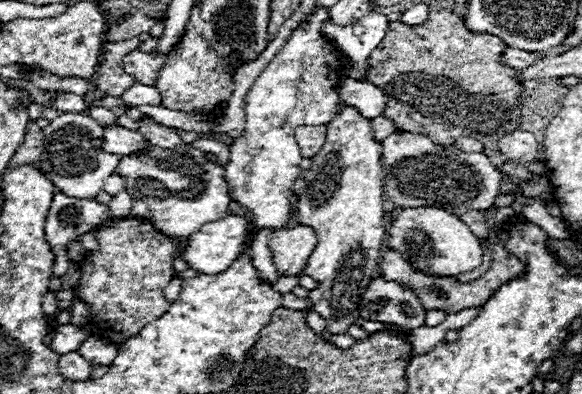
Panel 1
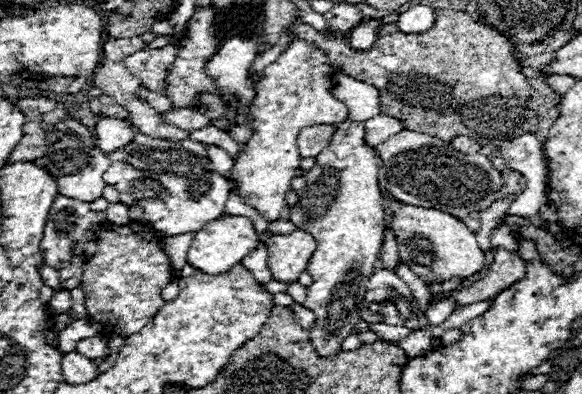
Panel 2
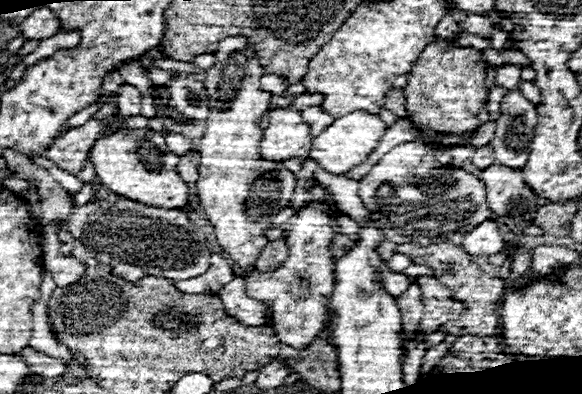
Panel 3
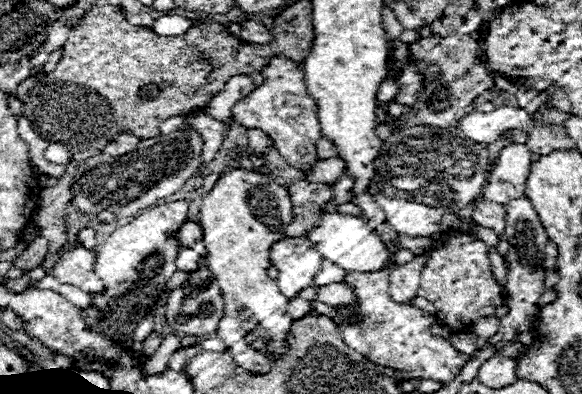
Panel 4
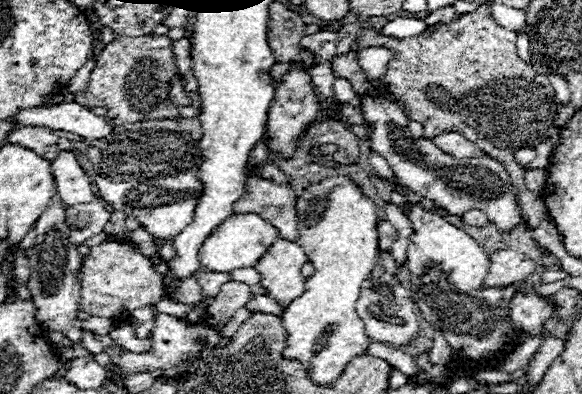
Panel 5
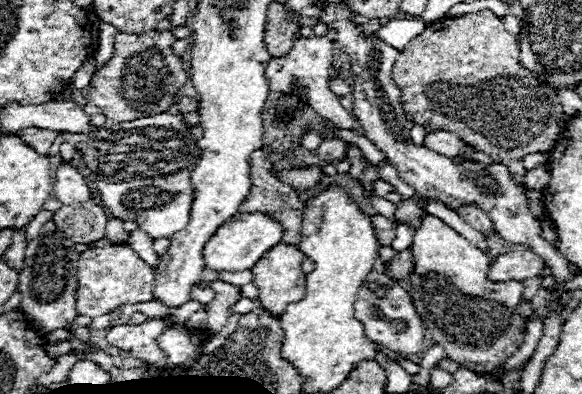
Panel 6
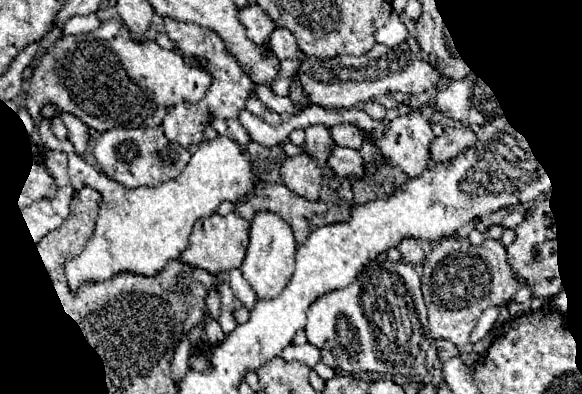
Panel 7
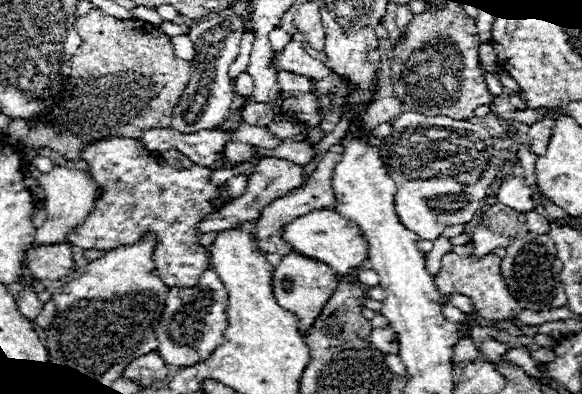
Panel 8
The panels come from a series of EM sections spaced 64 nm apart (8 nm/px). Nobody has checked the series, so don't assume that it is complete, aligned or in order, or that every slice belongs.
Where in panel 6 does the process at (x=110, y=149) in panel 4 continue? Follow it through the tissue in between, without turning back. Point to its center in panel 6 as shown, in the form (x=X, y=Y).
(x=449, y=144)

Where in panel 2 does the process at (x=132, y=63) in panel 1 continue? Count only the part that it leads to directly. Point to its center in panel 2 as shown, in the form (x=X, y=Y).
(x=150, y=67)

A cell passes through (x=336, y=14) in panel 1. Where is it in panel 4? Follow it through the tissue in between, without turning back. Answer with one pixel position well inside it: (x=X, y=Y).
(x=251, y=31)

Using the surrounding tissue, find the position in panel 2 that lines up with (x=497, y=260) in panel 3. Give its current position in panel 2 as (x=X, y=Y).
(x=95, y=107)

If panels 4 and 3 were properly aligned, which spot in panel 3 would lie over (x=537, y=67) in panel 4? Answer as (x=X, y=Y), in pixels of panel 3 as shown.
(x=553, y=292)

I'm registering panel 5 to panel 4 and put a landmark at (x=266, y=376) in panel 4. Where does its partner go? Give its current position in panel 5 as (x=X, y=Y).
(x=315, y=376)

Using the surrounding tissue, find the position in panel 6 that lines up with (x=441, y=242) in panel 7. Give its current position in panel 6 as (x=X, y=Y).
(x=189, y=77)

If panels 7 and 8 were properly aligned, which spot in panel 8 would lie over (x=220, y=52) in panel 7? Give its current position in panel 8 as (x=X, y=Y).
(x=129, y=202)

